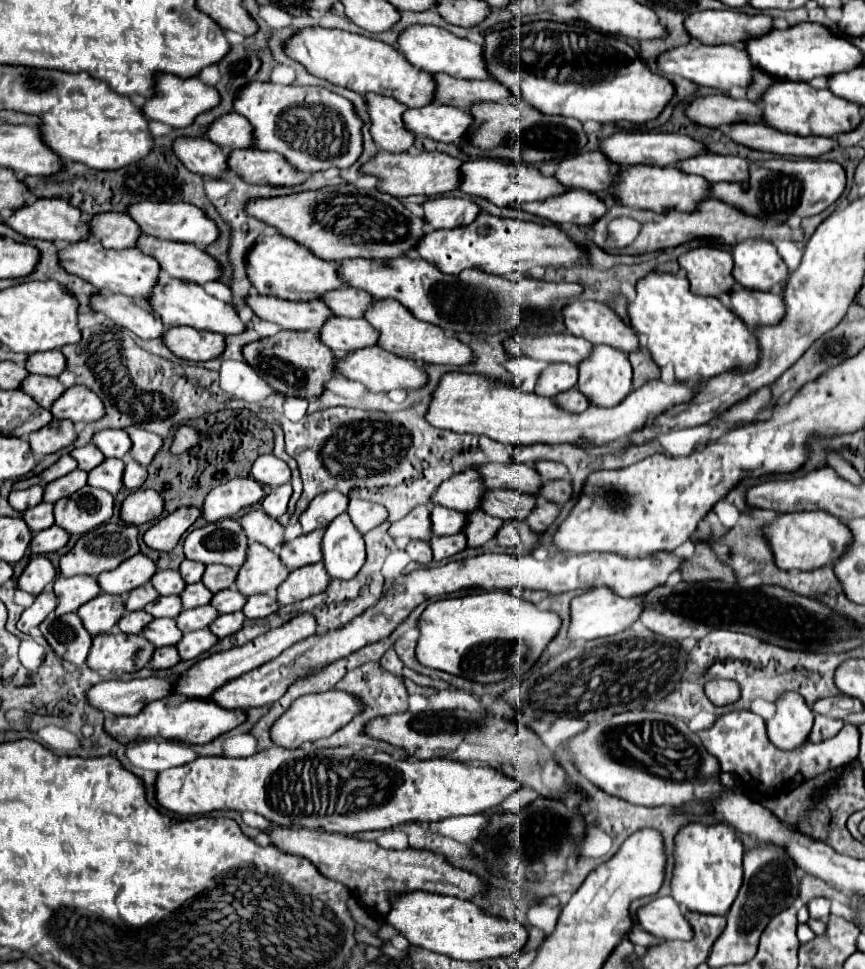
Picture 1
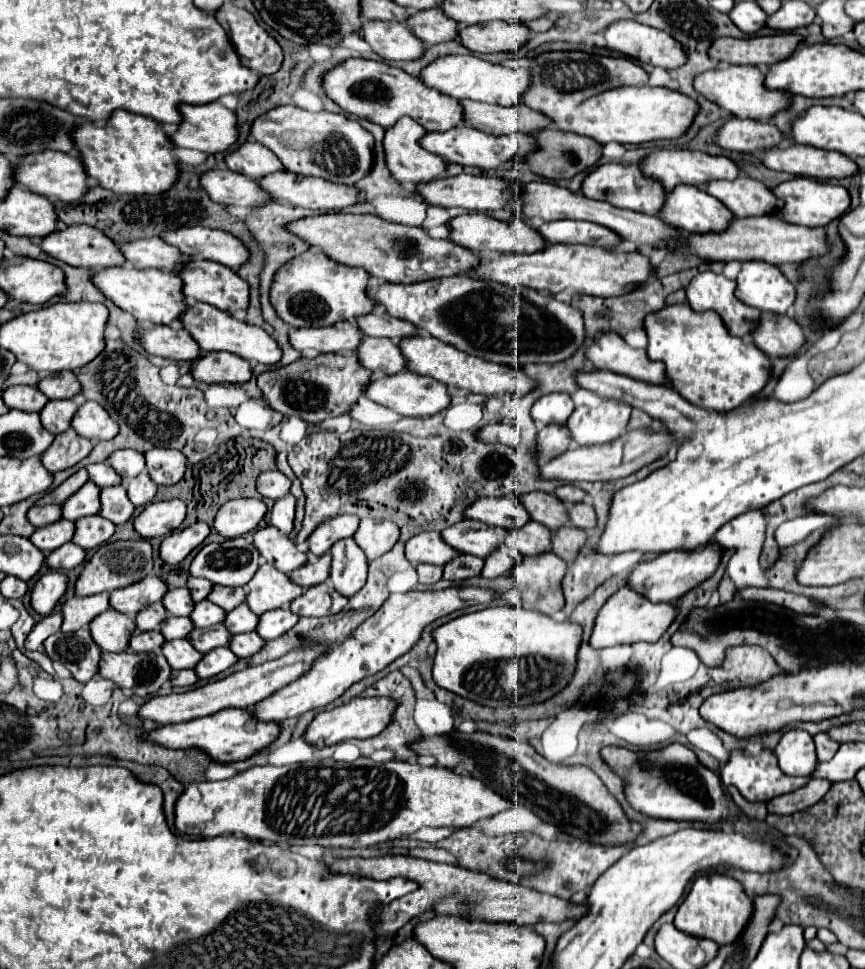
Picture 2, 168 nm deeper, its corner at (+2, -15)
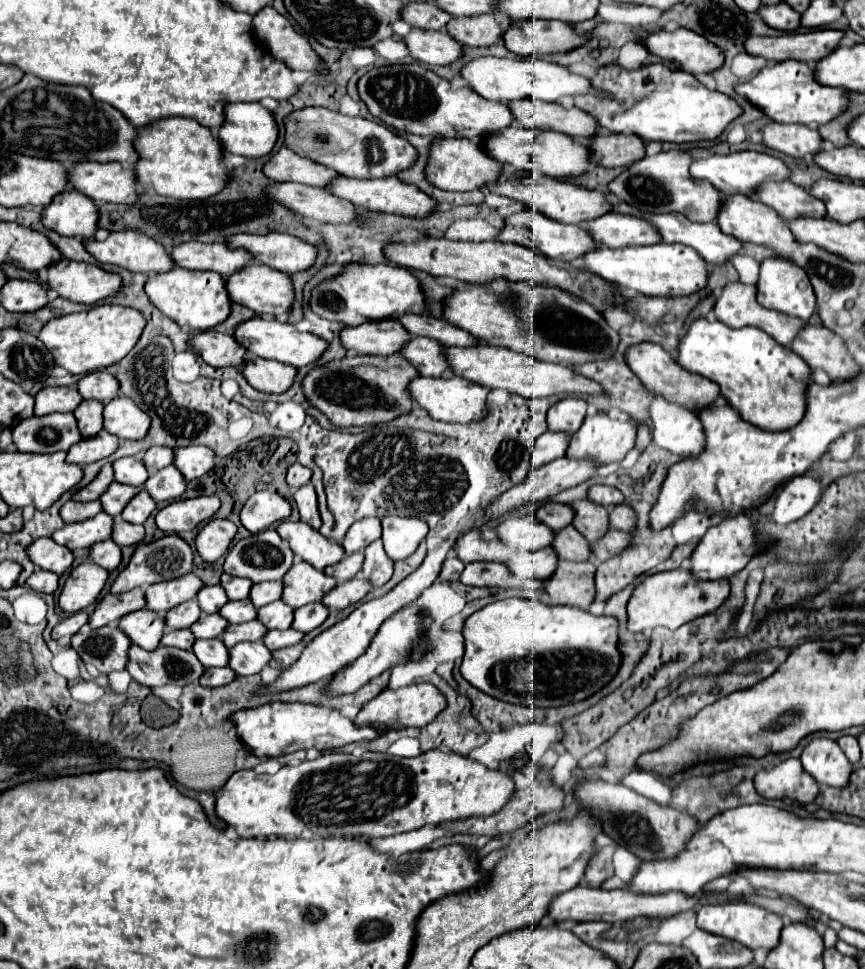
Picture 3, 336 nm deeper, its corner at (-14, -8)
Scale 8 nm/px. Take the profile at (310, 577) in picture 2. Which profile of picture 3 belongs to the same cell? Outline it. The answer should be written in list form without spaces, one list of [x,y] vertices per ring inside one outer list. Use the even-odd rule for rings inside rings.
[[[354,552],[354,554],[350,554],[350,556],[344,556],[344,560],[340,560],[340,562],[332,564],[332,566],[324,568],[324,574],[336,578],[338,582],[346,582],[346,580],[354,578],[354,576],[360,572],[362,560],[364,560],[362,552]]]

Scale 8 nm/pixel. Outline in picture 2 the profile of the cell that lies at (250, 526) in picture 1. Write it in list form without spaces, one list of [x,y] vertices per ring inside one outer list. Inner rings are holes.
[[[272,525],[258,529],[254,533],[254,545],[270,565],[284,571],[286,575],[290,575],[294,569],[302,567],[308,561],[306,553],[300,553],[296,549],[296,545],[292,543],[292,539],[284,533],[280,533]]]

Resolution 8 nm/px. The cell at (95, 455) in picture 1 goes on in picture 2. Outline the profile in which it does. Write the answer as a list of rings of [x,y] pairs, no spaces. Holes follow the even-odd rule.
[[[94,463],[86,467],[90,473],[90,481],[94,481],[98,487],[112,487],[112,485],[120,485],[124,479],[120,475],[116,475],[116,471],[112,471],[110,465],[106,463]]]

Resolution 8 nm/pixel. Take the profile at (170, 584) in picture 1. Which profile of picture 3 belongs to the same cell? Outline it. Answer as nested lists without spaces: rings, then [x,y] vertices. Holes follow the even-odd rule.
[[[204,586],[196,594],[196,598],[198,598],[198,604],[200,604],[202,612],[206,612],[206,614],[218,612],[228,602],[228,596],[226,596],[222,586]]]

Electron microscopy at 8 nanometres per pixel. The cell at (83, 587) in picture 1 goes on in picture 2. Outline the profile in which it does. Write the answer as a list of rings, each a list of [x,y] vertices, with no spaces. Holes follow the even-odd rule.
[[[110,593],[104,595],[90,595],[90,597],[74,597],[68,599],[62,607],[64,623],[62,631],[72,633],[86,627],[94,617],[110,609]]]

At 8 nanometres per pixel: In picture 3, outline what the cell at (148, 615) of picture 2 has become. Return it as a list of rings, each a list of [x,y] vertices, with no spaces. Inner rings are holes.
[[[188,600],[184,604],[178,604],[176,608],[170,608],[166,612],[166,626],[172,628],[172,630],[178,630],[178,628],[188,628],[190,624],[194,624],[198,618],[200,618],[202,610],[198,606],[196,600]]]

